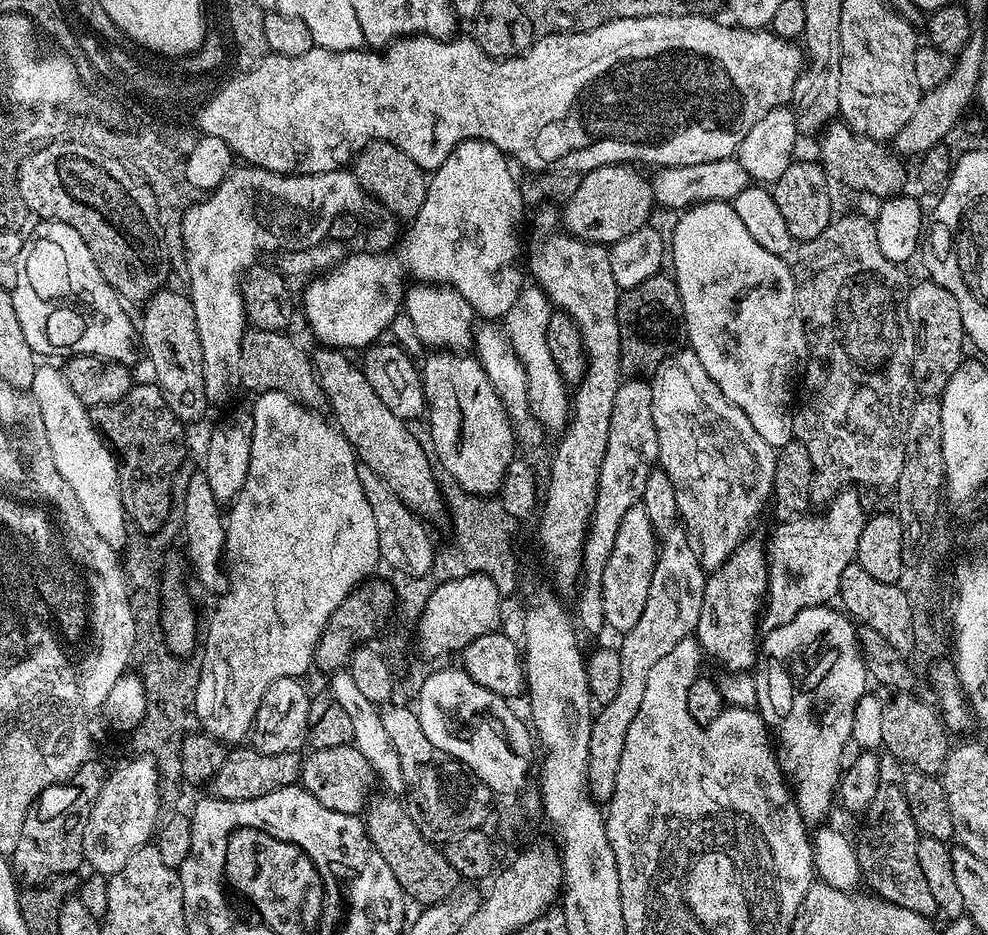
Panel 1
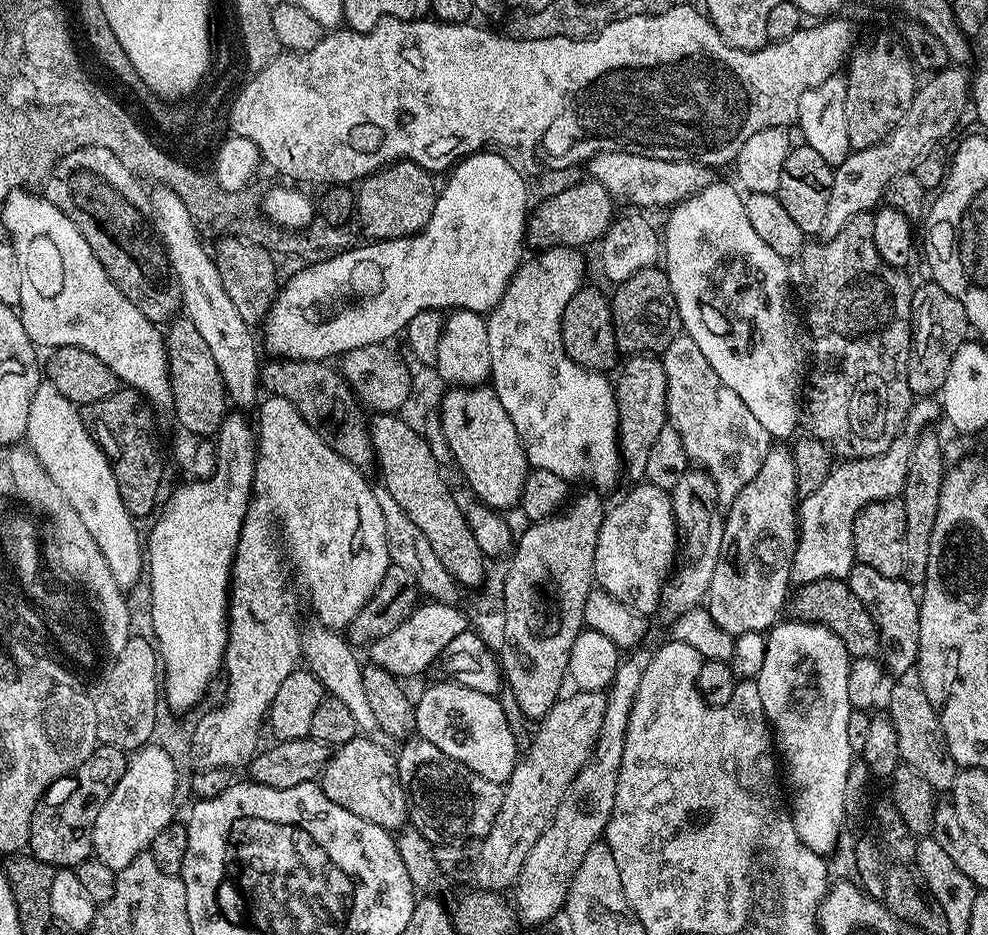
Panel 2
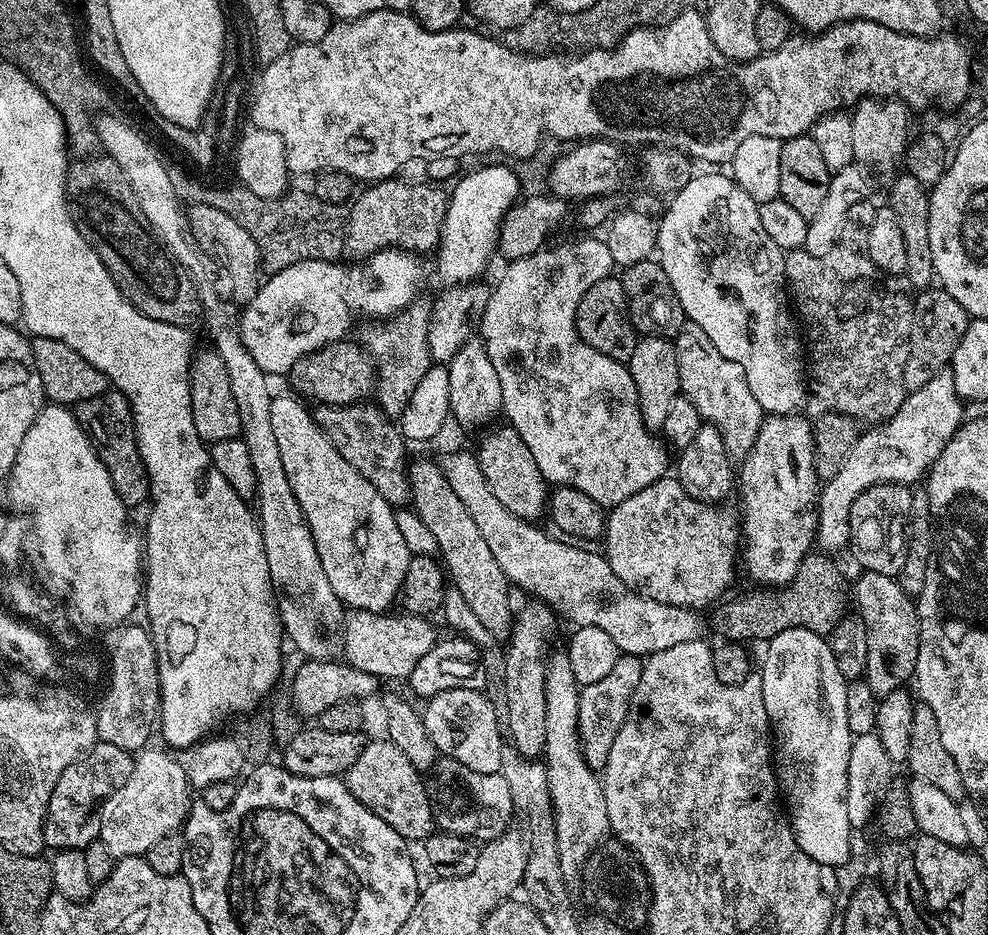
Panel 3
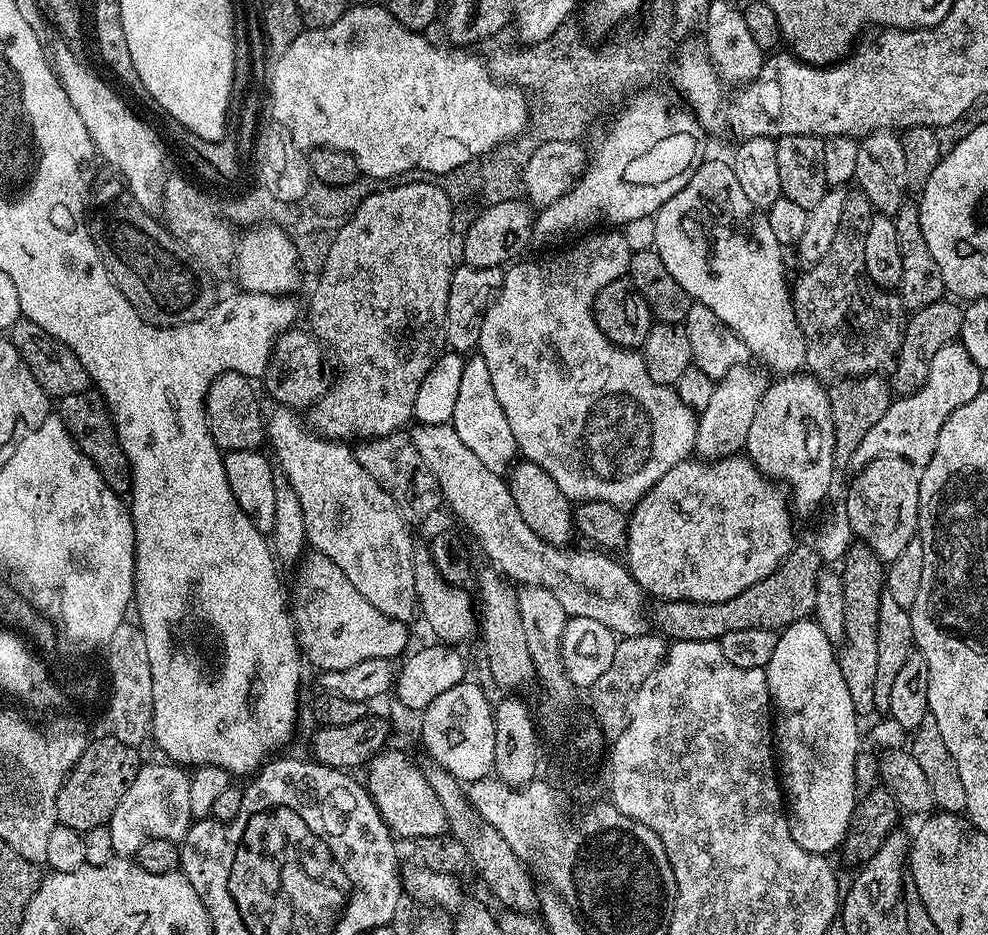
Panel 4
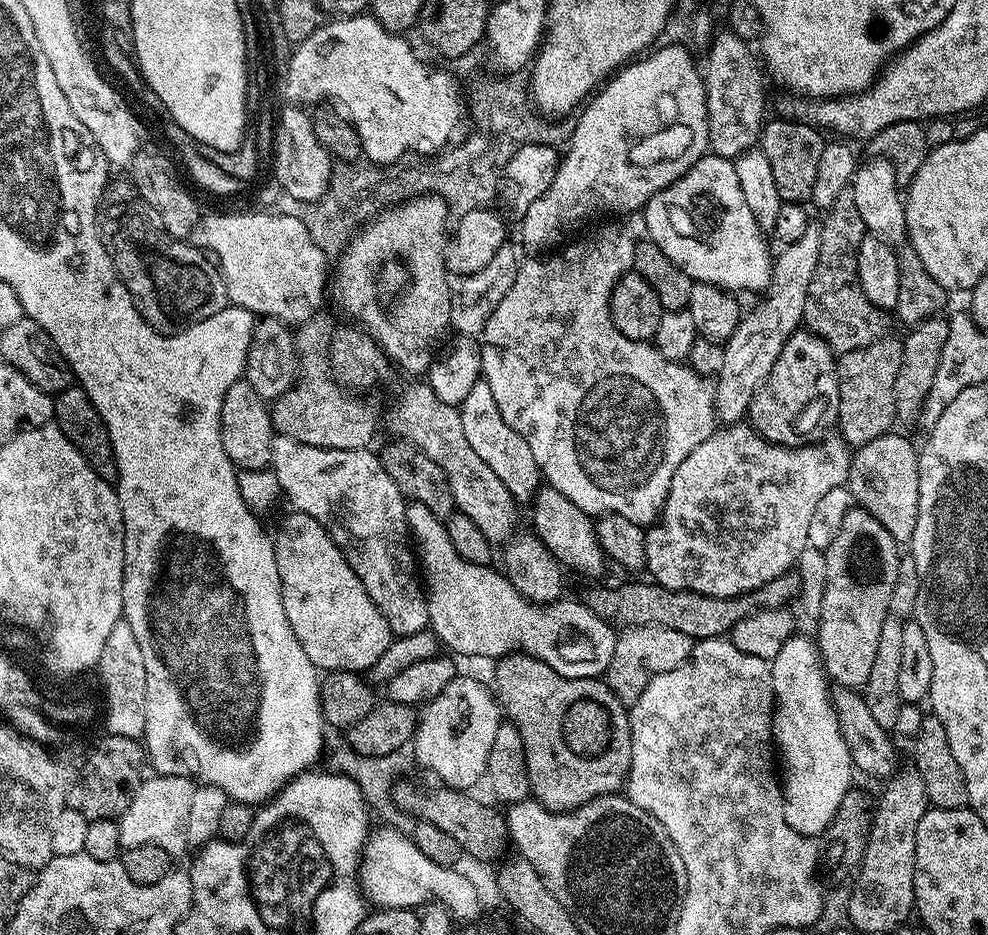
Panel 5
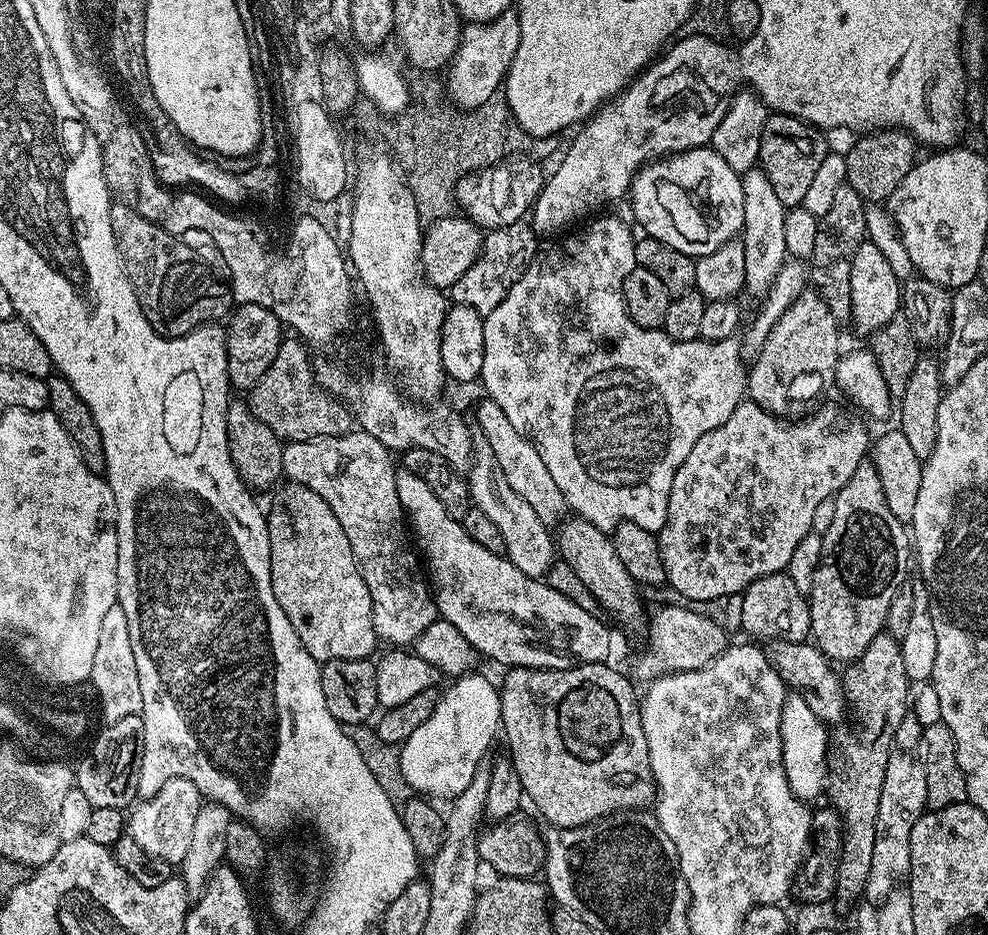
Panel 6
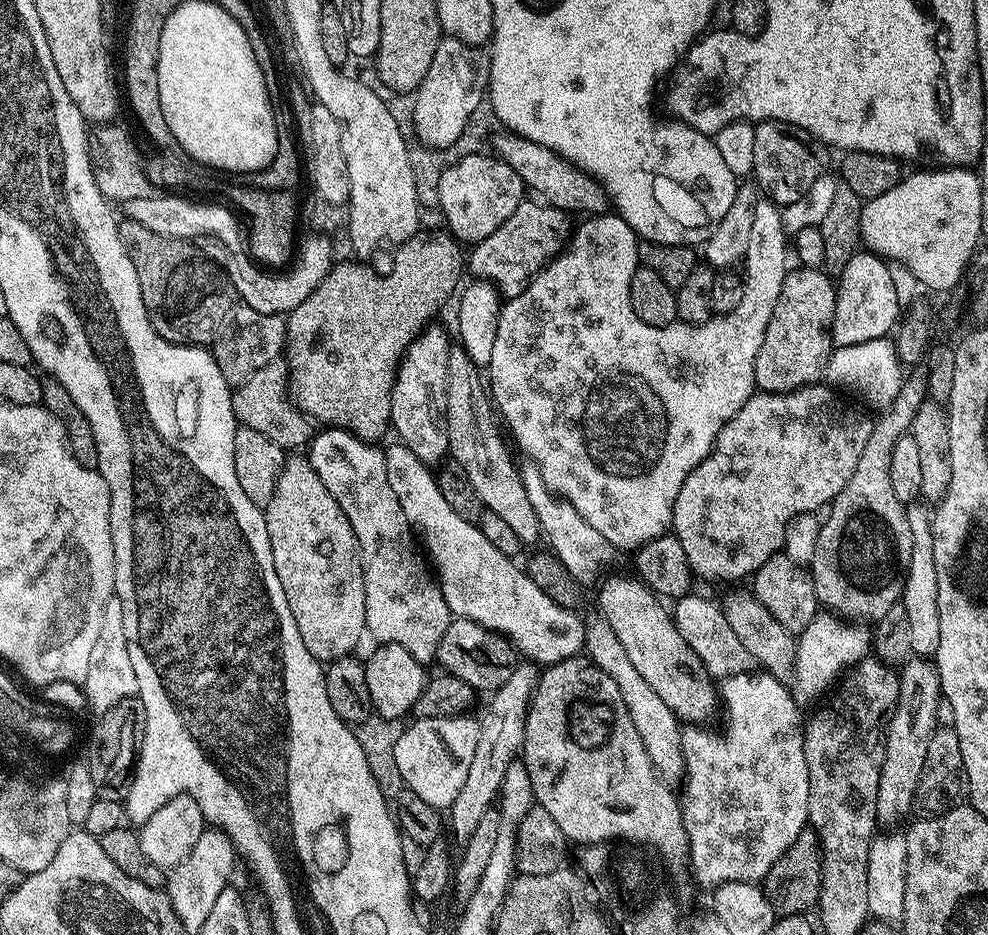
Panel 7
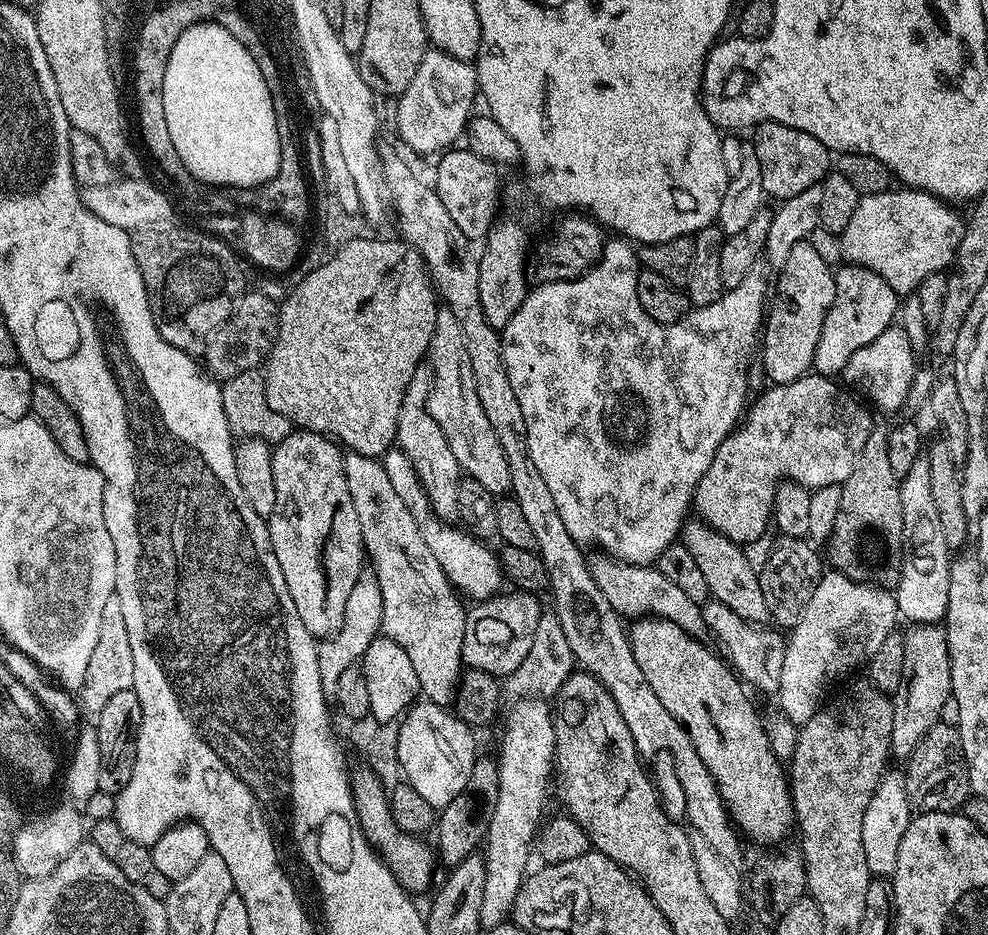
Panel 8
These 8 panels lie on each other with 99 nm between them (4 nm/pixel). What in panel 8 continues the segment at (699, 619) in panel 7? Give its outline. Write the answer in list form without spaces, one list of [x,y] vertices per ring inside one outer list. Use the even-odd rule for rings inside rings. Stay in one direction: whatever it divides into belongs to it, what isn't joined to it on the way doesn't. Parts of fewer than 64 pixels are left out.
[[[709,599],[703,605],[702,611],[705,629],[716,635],[717,642],[724,647],[723,655],[726,657],[727,663],[731,665],[745,685],[760,683],[775,685],[779,681],[786,643],[785,637],[779,631],[771,632],[768,626],[749,624],[738,614],[734,614],[730,610],[730,606],[714,599]]]

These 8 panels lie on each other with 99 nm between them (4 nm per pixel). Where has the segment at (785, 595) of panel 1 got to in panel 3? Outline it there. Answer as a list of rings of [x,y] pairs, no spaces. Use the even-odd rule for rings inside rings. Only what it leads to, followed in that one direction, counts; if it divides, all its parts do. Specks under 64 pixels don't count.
[[[951,369],[939,371],[926,385],[909,391],[902,402],[902,406],[895,411],[888,421],[883,424],[871,425],[857,437],[850,454],[834,478],[823,483],[817,497],[819,510],[819,522],[816,527],[817,547],[828,554],[836,554],[836,551],[846,548],[851,541],[849,534],[850,507],[853,506],[858,494],[864,492],[872,485],[881,483],[913,485],[914,481],[920,481],[927,475],[938,455],[945,449],[946,442],[955,434],[959,417],[963,415],[963,397],[957,390],[956,375]]]

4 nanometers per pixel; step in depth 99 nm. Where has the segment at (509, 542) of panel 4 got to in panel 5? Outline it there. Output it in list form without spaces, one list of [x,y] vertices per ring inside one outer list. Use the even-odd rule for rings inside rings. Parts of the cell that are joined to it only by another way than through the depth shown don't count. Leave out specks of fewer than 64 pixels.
[[[420,380],[403,392],[402,400],[395,404],[388,416],[388,428],[393,437],[414,445],[440,466],[449,482],[457,511],[473,519],[489,541],[504,544],[515,535],[518,502],[499,481],[494,470],[471,449],[463,433],[461,414],[455,405],[442,402],[433,388]]]

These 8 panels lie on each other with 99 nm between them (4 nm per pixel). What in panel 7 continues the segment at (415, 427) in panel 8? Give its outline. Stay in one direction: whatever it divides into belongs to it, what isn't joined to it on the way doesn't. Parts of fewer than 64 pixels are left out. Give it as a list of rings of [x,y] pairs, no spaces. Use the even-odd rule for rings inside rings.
[[[436,322],[429,323],[404,352],[396,371],[394,390],[391,391],[391,427],[398,434],[397,439],[429,466],[443,463],[449,455],[445,406],[450,348],[447,334]]]

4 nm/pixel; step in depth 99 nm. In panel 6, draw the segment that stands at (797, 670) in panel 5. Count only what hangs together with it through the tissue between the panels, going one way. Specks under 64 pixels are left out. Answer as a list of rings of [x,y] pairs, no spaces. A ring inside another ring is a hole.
[[[789,691],[782,706],[782,754],[786,780],[798,799],[813,802],[825,795],[828,783],[828,745],[830,732],[823,720],[819,720],[806,706],[806,698],[799,692]]]

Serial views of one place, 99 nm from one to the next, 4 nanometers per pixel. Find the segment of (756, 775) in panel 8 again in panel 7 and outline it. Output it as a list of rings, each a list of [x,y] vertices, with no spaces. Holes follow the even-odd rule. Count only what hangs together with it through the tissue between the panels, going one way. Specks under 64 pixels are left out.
[[[635,575],[608,576],[599,581],[599,615],[618,634],[626,658],[637,668],[638,674],[646,678],[654,694],[670,706],[676,717],[684,722],[706,722],[718,712],[718,692],[714,687],[713,677],[708,675],[698,654],[686,646],[686,638],[676,629],[676,621],[666,607],[665,601],[644,585]]]

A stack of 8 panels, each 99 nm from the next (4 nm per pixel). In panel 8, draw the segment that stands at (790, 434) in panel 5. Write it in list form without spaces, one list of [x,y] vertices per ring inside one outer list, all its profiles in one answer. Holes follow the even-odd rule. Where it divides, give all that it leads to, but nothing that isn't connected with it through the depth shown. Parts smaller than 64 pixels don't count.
[[[808,240],[798,242],[794,250],[790,250],[790,258],[786,258],[777,276],[780,277],[774,280],[774,295],[771,297],[770,307],[767,309],[766,319],[762,325],[762,348],[764,344],[762,372],[767,379],[769,376],[772,384],[789,384],[809,375],[814,365],[814,350],[818,346],[818,338],[822,338],[822,326],[834,302],[836,278],[833,265],[827,264],[822,254],[818,254],[818,250],[814,250],[814,246]]]

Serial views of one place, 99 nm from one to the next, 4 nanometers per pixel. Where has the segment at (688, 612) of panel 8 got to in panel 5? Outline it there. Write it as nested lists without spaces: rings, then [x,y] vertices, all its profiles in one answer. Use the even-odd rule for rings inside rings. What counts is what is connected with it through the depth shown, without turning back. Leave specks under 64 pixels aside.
[[[483,379],[474,382],[470,394],[458,406],[462,418],[463,433],[470,442],[471,449],[486,462],[499,481],[503,483],[517,502],[531,501],[538,491],[542,477],[538,462],[534,462],[534,453],[526,446],[526,438],[514,430],[514,426],[506,426],[502,414],[498,411],[498,402],[494,402],[494,394]]]

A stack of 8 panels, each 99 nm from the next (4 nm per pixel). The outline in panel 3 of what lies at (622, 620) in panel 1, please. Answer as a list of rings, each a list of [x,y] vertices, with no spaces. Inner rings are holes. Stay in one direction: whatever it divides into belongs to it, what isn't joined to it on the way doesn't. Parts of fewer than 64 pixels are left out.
[[[672,474],[661,476],[650,486],[638,490],[638,494],[630,494],[630,498],[611,505],[602,537],[602,552],[610,562],[610,570],[632,591],[654,602],[697,610],[704,610],[707,604],[715,605],[731,586],[736,568],[738,572],[738,549],[742,544],[741,517],[716,508],[719,507],[695,500]]]

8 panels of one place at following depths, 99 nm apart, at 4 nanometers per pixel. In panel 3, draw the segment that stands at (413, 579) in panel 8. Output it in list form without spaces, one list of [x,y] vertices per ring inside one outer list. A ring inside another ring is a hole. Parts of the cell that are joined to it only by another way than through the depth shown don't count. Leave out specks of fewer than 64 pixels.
[[[273,395],[270,402],[270,422],[274,429],[274,438],[278,438],[282,467],[286,470],[286,478],[290,478],[290,490],[294,490],[294,498],[298,498],[302,514],[314,534],[314,546],[318,546],[322,570],[326,570],[326,578],[330,578],[330,586],[337,600],[349,609],[387,613],[391,609],[388,607],[397,603],[410,559],[406,541],[402,539],[401,531],[398,530],[394,508],[378,494],[362,474],[343,460],[342,455],[316,424],[313,413],[309,409],[304,409],[295,395],[292,396]]]

